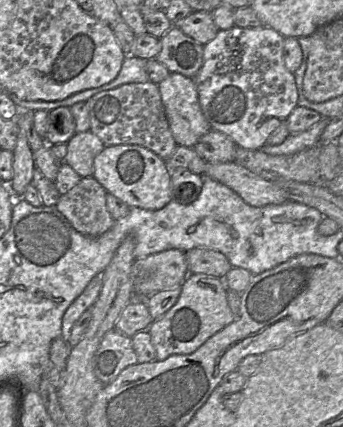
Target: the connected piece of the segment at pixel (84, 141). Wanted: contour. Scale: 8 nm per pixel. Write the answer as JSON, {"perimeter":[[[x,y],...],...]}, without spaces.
{"perimeter":[[[90,130],[76,133],[67,142],[64,162],[71,166],[81,178],[93,175],[94,158],[104,149],[104,143]]]}

